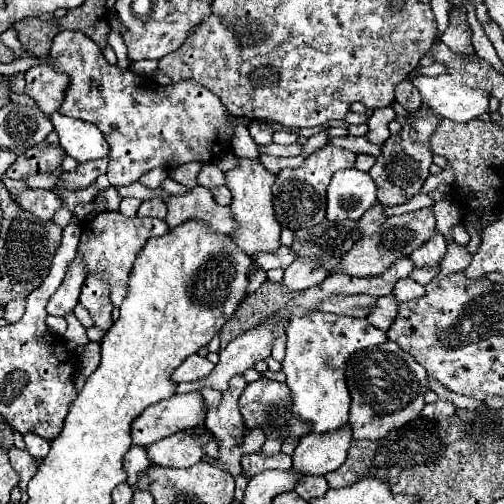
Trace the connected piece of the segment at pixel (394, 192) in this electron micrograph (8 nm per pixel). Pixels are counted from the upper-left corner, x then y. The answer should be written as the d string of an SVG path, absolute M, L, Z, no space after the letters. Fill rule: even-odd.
M421 106L419 110L413 110L407 114L407 122L403 124L401 132L391 134L387 138L381 154L377 156L377 162L369 170L371 178L377 184L377 200L383 206L405 204L407 200L411 200L415 194L421 192L421 186L429 176L429 166L433 164L433 152L431 152L429 140L441 120L443 118L439 118L439 114Z

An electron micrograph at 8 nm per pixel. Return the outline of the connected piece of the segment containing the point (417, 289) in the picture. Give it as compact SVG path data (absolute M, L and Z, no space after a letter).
M401 278L395 288L393 288L393 294L397 298L397 302L407 302L407 300L415 300L419 296L423 296L425 288L417 282L413 282L411 278Z

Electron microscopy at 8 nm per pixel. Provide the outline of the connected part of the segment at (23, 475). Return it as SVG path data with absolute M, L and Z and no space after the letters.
M13 447L8 452L9 460L15 471L19 474L19 488L21 492L27 490L28 482L35 475L37 466L35 459L29 454L27 450L19 450Z

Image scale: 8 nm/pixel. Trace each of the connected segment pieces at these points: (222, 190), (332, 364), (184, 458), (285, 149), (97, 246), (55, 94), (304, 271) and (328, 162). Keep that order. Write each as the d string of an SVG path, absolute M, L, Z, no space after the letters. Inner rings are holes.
M213 186L211 194L213 194L217 204L221 204L221 206L229 206L231 204L231 192L225 186Z
M295 308L287 326L287 354L281 364L287 374L287 386L291 388L291 410L297 418L309 422L311 434L337 432L347 426L351 398L343 374L345 362L353 352L385 340L385 332L373 328L365 318Z
M177 432L169 438L163 438L147 446L147 458L151 464L169 466L169 468L187 468L197 464L203 458L201 452L203 440L187 432Z
M269 144L259 148L261 154L271 154L271 156L297 156L301 154L301 146L279 146L279 144Z
M101 212L93 220L83 224L83 234L77 250L87 264L87 272L99 272L111 284L111 302L119 308L123 298L127 296L127 282L139 252L149 238L165 236L167 232L167 222L159 218L125 218L121 212Z
M37 64L25 72L25 94L29 94L37 106L45 112L57 112L65 100L69 88L69 76L53 68L51 64Z
M295 258L295 262L285 270L283 286L289 288L291 292L303 292L307 288L321 284L325 278L327 278L327 274L313 260Z
M325 144L321 150L313 152L299 168L285 168L277 174L277 180L273 184L273 202L275 202L275 214L277 222L281 226L287 226L291 230L299 228L311 228L319 224L325 218L325 190L329 186L331 174L337 170L345 170L355 166L355 152L337 148L333 144Z

